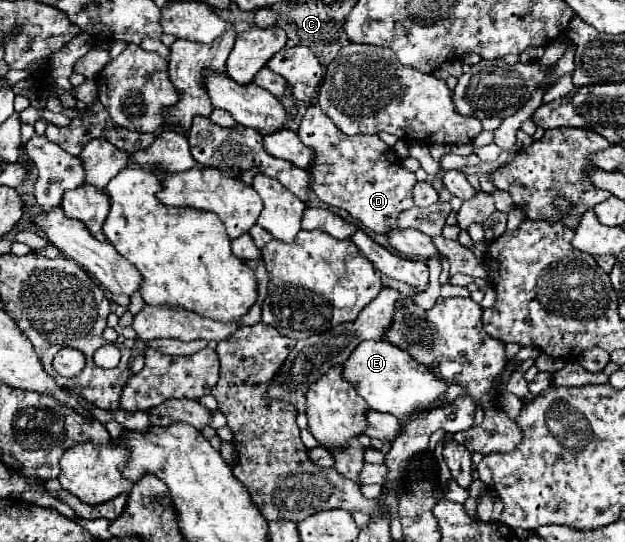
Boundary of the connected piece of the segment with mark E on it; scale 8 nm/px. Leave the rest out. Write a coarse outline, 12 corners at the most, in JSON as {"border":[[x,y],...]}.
{"border":[[362,341],[342,377],[398,419],[446,383],[388,341]]}

